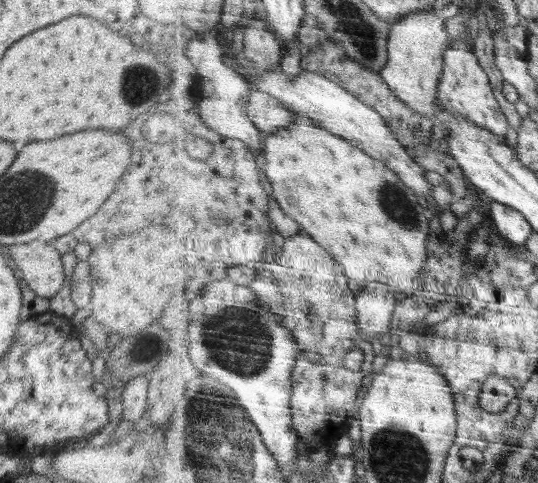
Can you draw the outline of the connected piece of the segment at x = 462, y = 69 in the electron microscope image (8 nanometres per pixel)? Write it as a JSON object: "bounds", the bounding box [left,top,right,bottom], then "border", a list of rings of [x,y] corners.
{"bounds":[439,37,511,139],"border":[[[466,37],[454,39],[451,42],[451,47],[447,50],[446,63],[444,80],[443,83],[440,83],[439,88],[441,104],[452,114],[464,117],[506,139],[505,136],[508,136],[511,123],[499,103],[491,77],[483,68],[483,64],[480,64],[480,57],[475,52],[473,41]]]}

